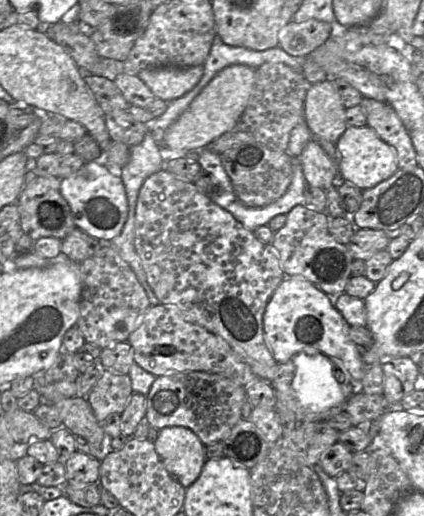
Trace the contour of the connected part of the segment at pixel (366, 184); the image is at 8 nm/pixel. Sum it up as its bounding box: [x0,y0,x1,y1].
[336,126,399,190]

